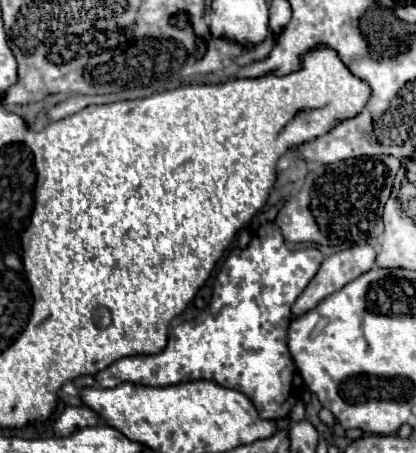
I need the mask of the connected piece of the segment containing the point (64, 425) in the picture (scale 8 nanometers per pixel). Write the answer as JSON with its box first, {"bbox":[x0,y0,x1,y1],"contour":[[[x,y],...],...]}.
{"bbox":[53,407,101,435],"contour":[[[65,407],[65,411],[55,419],[53,433],[55,435],[69,435],[69,431],[77,431],[77,427],[97,425],[101,419],[93,415],[87,407]]]}

